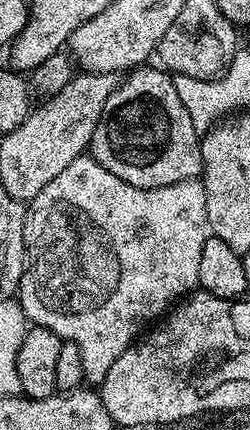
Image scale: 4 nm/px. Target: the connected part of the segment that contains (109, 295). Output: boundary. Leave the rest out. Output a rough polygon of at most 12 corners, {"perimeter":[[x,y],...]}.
{"perimeter":[[92,156],[25,211],[22,312],[86,383],[198,289],[204,181]]}

